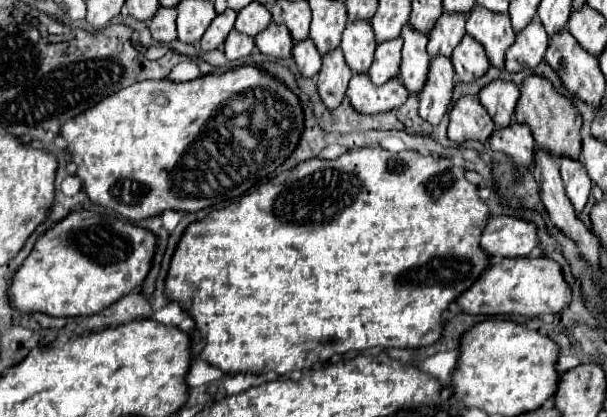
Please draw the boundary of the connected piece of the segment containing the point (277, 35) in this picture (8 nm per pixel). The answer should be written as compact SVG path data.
M273 22L255 36L255 44L259 52L273 58L287 58L291 56L293 50L293 38L289 36L285 24L273 24Z

